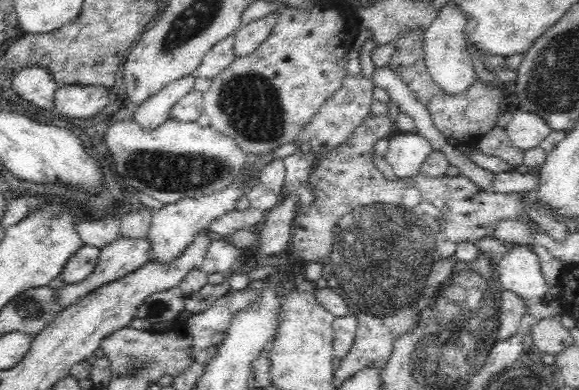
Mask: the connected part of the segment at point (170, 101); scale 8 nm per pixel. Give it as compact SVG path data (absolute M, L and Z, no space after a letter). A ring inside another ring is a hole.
M190 74L170 82L138 106L133 115L134 122L146 131L157 129L168 119L169 111L176 105L176 102L194 90L195 79L196 77Z

